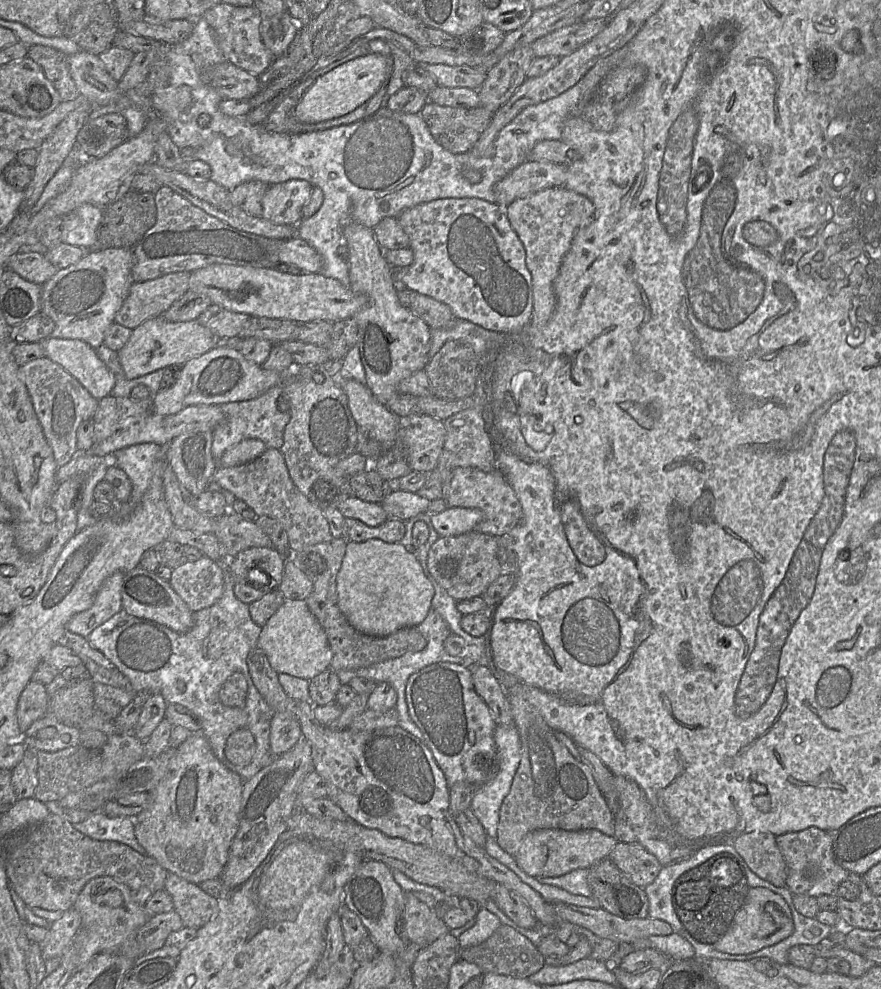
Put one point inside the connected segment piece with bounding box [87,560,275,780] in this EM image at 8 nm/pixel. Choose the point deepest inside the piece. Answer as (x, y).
(189, 669)

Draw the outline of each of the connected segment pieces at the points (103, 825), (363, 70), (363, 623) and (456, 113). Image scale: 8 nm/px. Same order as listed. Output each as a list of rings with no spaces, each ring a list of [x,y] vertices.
[[[96,812],[90,814],[84,821],[73,824],[73,826],[92,839],[116,841],[130,846],[140,854],[145,854],[145,849],[135,836],[134,817],[111,817],[103,812]]]
[[[370,54],[344,63],[317,79],[296,105],[294,114],[304,123],[317,123],[345,115],[368,101],[388,80],[391,57]]]
[[[380,539],[348,541],[336,588],[338,606],[348,622],[357,631],[375,637],[422,623],[434,597],[434,587],[417,557],[401,543],[387,543]]]
[[[431,101],[424,105],[420,115],[436,142],[454,154],[469,152],[494,117],[492,112],[481,106],[453,108]]]

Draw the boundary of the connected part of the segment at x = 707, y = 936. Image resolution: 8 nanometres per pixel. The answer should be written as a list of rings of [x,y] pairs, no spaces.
[[[732,845],[729,854],[716,854],[683,874],[672,889],[672,904],[684,928],[703,944],[714,944],[729,928],[743,905],[749,886],[744,869],[749,869]]]

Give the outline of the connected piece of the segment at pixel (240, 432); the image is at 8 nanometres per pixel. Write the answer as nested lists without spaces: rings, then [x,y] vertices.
[[[274,386],[252,400],[215,405],[224,413],[224,419],[213,429],[212,455],[217,463],[225,451],[245,439],[259,439],[267,448],[281,449],[284,430],[291,419],[290,409],[288,412],[278,410],[278,398],[282,393],[282,386]]]

